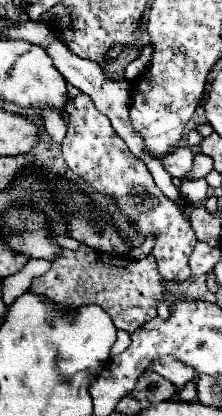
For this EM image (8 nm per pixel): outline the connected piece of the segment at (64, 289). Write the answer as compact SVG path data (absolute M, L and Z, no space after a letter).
M81 244L77 250L61 250L51 264L49 272L31 280L29 292L47 296L61 312L97 304L111 316L117 330L125 330L129 334L153 320L157 316L157 302L167 298L165 280L157 270L153 254L133 260L129 256L103 254Z

